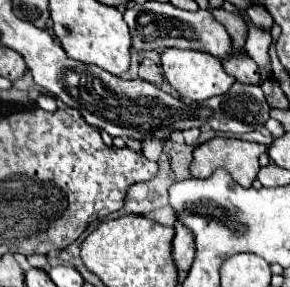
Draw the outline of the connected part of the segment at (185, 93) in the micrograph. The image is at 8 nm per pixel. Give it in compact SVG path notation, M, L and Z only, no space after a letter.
M167 48L163 54L161 54L161 66L163 66L163 74L165 78L169 80L169 84L183 96L183 98L189 98L189 100L195 100L195 102L203 102L207 98L213 98L213 96L219 96L219 94L225 94L231 84L235 82L233 76L227 76L223 66L221 66L221 60L211 56L211 54L205 54L205 52L197 52L197 50L177 50L177 48Z

